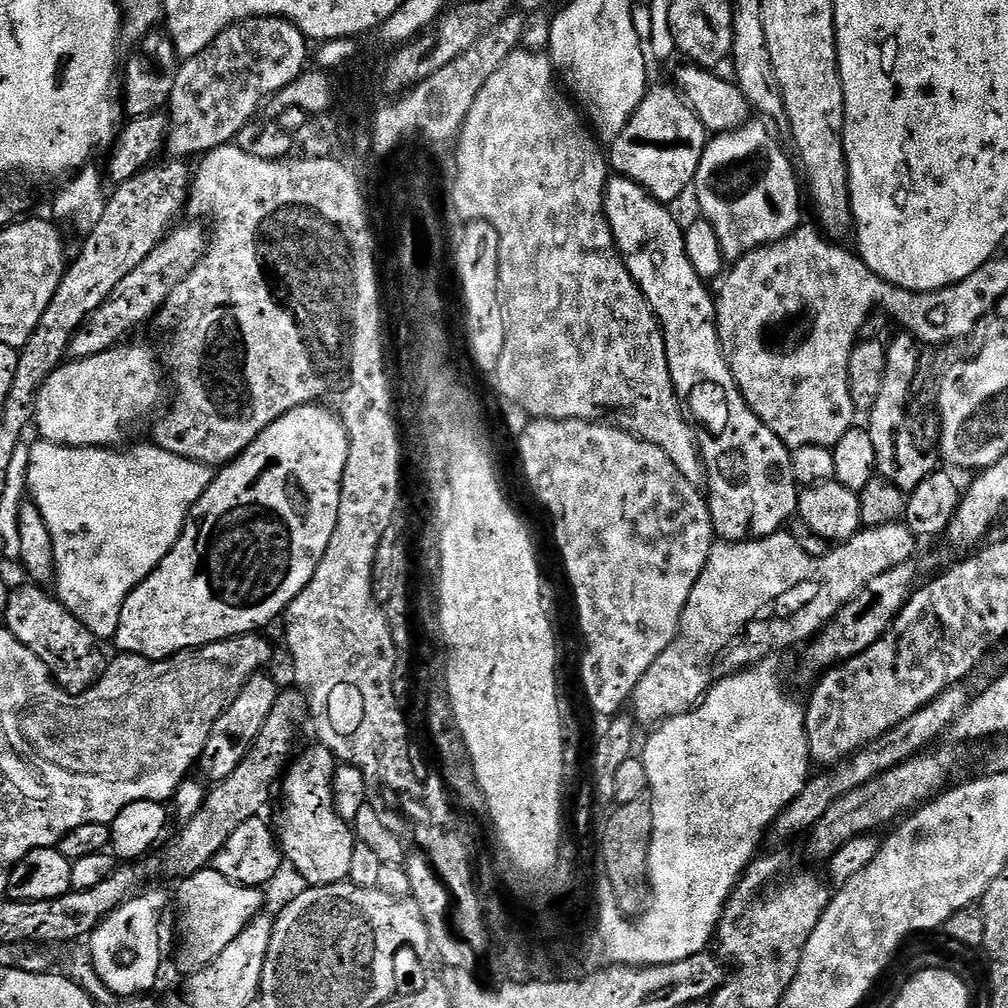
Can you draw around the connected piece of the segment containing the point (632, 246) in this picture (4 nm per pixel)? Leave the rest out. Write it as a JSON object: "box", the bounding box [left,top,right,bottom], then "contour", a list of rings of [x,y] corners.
{"box":[605,175,800,542],"contour":[[[613,175],[609,177],[606,185],[605,196],[605,214],[609,220],[609,226],[613,231],[613,236],[618,245],[620,253],[624,256],[626,266],[631,273],[631,276],[635,279],[638,286],[641,288],[643,294],[647,298],[653,312],[660,322],[662,330],[665,336],[665,346],[667,350],[668,366],[670,368],[670,374],[672,376],[673,384],[675,386],[676,394],[684,402],[687,415],[691,418],[693,425],[699,432],[699,445],[701,459],[704,461],[706,467],[706,490],[708,493],[708,501],[711,510],[711,516],[713,520],[713,526],[715,535],[725,542],[738,542],[742,540],[754,537],[760,539],[768,535],[772,535],[775,532],[781,531],[794,517],[798,509],[798,497],[800,493],[800,485],[795,478],[795,472],[793,468],[793,460],[791,449],[788,448],[774,432],[772,432],[769,425],[763,422],[755,412],[753,412],[750,406],[747,404],[745,398],[741,394],[739,385],[735,382],[733,373],[726,359],[726,355],[719,338],[719,330],[717,330],[717,312],[716,312],[716,300],[708,292],[707,283],[697,274],[694,270],[692,262],[687,254],[684,228],[678,224],[671,210],[667,205],[660,203],[645,190],[645,188],[638,185],[638,183],[619,175]]]}

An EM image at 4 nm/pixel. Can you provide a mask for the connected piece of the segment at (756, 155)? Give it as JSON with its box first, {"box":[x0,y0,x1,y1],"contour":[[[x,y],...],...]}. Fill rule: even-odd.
{"box":[694,120,804,262],"contour":[[[750,120],[745,125],[738,127],[736,130],[731,132],[722,132],[715,135],[706,145],[694,183],[694,193],[696,192],[698,202],[703,210],[701,213],[715,229],[719,244],[721,245],[722,255],[730,262],[741,261],[747,254],[757,248],[773,244],[775,242],[781,242],[782,239],[789,236],[790,233],[800,227],[804,220],[804,218],[802,218],[802,206],[800,204],[800,188],[798,186],[798,180],[796,178],[792,162],[786,154],[781,142],[776,138],[775,134],[777,135],[777,133],[763,121],[756,121],[758,122]]]}

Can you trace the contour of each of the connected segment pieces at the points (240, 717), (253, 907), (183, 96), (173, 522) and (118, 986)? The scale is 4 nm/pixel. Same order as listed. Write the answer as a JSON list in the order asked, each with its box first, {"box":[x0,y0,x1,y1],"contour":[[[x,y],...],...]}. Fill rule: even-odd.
[{"box":[198,672,280,783],"contour":[[[264,672],[256,673],[245,686],[243,690],[231,701],[228,708],[219,716],[218,721],[214,722],[214,727],[210,730],[210,736],[207,738],[206,746],[200,755],[198,765],[199,771],[210,779],[211,783],[218,783],[226,780],[236,766],[244,760],[252,744],[256,740],[266,718],[279,696],[280,686]]]},{"box":[176,866,264,974],"contour":[[[212,866],[181,879],[177,886],[178,902],[184,916],[184,932],[176,964],[184,974],[213,964],[222,951],[263,911],[264,892],[259,887],[236,884]]]},{"box":[166,17,308,158],"contour":[[[250,17],[222,30],[206,50],[187,57],[179,65],[173,92],[166,105],[170,113],[167,151],[172,151],[169,153],[176,158],[199,158],[218,146],[233,143],[245,125],[253,121],[257,110],[303,73],[307,67],[307,45],[308,40],[300,29],[283,17]]]},{"box":[27,439,214,641],"contour":[[[41,439],[39,443],[33,443],[30,447],[27,491],[38,506],[42,518],[46,518],[46,526],[50,530],[50,538],[54,542],[54,558],[56,559],[55,591],[58,593],[58,599],[70,610],[70,614],[78,617],[94,633],[97,641],[111,641],[118,630],[118,618],[122,614],[122,606],[126,602],[126,598],[156,569],[158,562],[162,562],[162,558],[166,558],[166,554],[170,554],[174,542],[178,542],[194,502],[198,502],[198,498],[202,498],[202,494],[210,486],[214,475],[213,465],[187,460],[178,454],[170,454],[166,450],[156,447],[151,442],[140,444],[137,448],[125,447],[123,450],[116,446],[107,448],[75,448],[69,444],[55,444],[51,440],[45,439]]]},{"box":[90,887,168,998],"contour":[[[149,887],[110,913],[90,935],[90,955],[98,978],[112,993],[121,998],[140,998],[156,984],[160,976],[160,915],[168,904],[168,896],[160,888]]]}]

